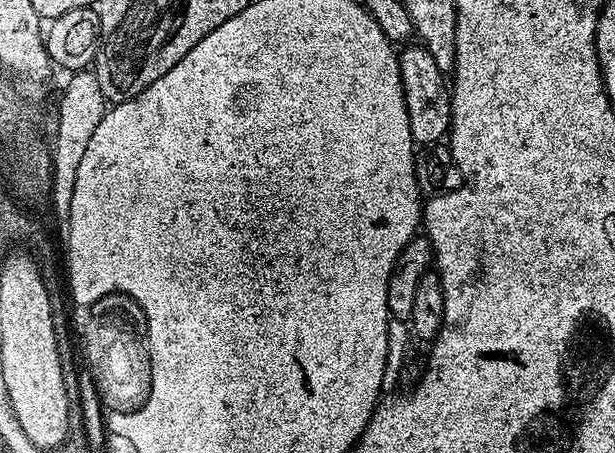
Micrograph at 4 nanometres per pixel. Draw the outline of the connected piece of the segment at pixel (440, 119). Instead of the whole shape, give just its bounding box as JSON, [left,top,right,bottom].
[398,42,452,145]

